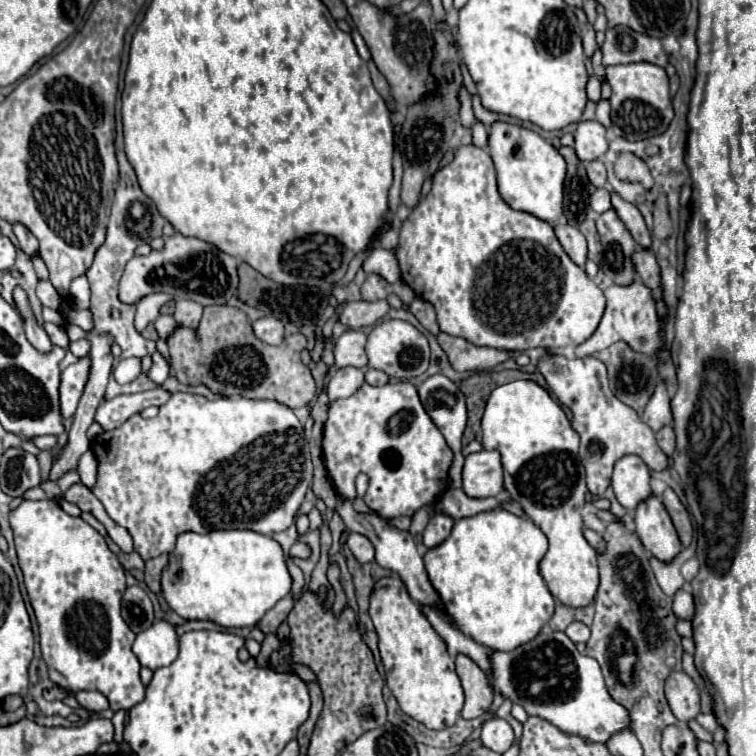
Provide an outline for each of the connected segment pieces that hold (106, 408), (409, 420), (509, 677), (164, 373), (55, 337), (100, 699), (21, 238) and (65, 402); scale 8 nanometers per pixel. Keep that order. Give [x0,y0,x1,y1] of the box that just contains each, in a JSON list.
[[96,387,170,431],[322,381,452,517],[490,633,628,743],[146,353,168,385],[44,323,68,349],[74,691,108,711],[14,223,38,259],[60,357,90,417]]

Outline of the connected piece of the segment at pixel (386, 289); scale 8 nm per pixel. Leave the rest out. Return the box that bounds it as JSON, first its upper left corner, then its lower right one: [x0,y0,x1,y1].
[362,275,392,301]

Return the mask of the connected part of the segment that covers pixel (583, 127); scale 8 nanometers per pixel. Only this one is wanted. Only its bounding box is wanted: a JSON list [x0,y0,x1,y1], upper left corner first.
[574,121,608,161]

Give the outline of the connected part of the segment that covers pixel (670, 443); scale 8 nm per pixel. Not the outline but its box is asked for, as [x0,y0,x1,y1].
[656,425,674,455]

